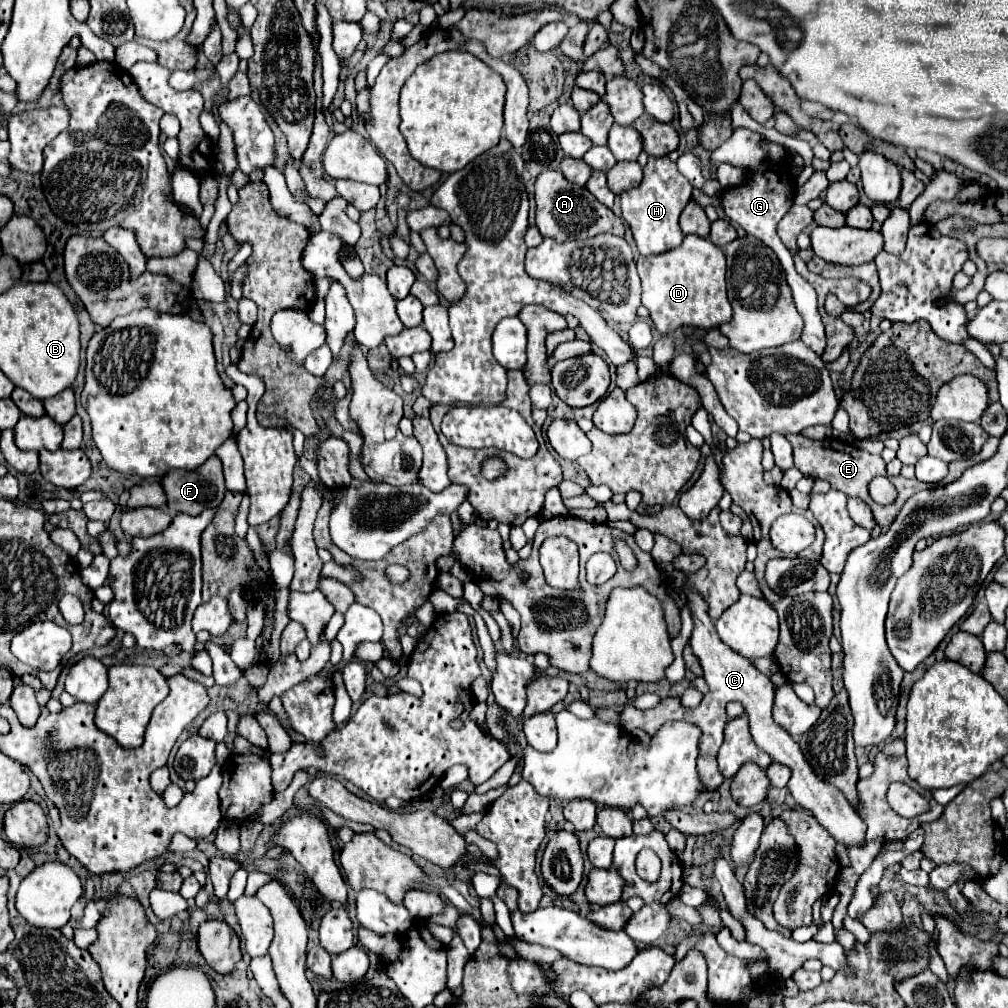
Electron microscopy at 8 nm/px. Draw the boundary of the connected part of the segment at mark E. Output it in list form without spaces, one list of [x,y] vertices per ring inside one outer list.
[[[789,433],[789,435],[785,435],[785,437],[789,439],[789,443],[791,443],[793,449],[795,449],[795,467],[797,467],[805,477],[825,479],[825,481],[831,483],[833,489],[845,493],[847,497],[863,499],[863,501],[871,507],[875,521],[877,525],[881,525],[881,527],[889,527],[889,525],[893,523],[893,519],[897,517],[897,513],[899,513],[899,509],[903,507],[903,503],[907,501],[907,497],[911,497],[913,493],[917,493],[917,491],[921,491],[921,489],[929,489],[929,485],[923,485],[923,483],[917,481],[917,479],[893,477],[893,485],[895,485],[897,491],[899,491],[899,499],[897,499],[897,503],[893,503],[893,505],[881,507],[881,505],[877,505],[877,503],[869,497],[869,493],[867,493],[867,485],[869,485],[869,481],[871,481],[873,477],[877,477],[877,475],[887,475],[887,471],[885,471],[885,461],[883,461],[881,455],[871,455],[871,453],[867,453],[867,451],[855,449],[853,445],[849,445],[849,443],[841,441],[841,439],[833,439],[833,437],[823,439],[823,441],[807,439],[807,437],[803,437],[801,433],[799,433],[799,435]]]

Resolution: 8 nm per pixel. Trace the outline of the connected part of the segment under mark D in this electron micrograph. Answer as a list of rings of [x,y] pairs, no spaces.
[[[685,237],[679,247],[663,253],[663,255],[639,257],[637,269],[639,269],[639,277],[643,281],[643,305],[649,309],[651,319],[661,335],[667,335],[669,331],[675,331],[681,325],[713,329],[731,319],[733,311],[731,311],[731,303],[727,299],[727,287],[725,287],[725,255],[717,245],[711,245],[709,239]]]

